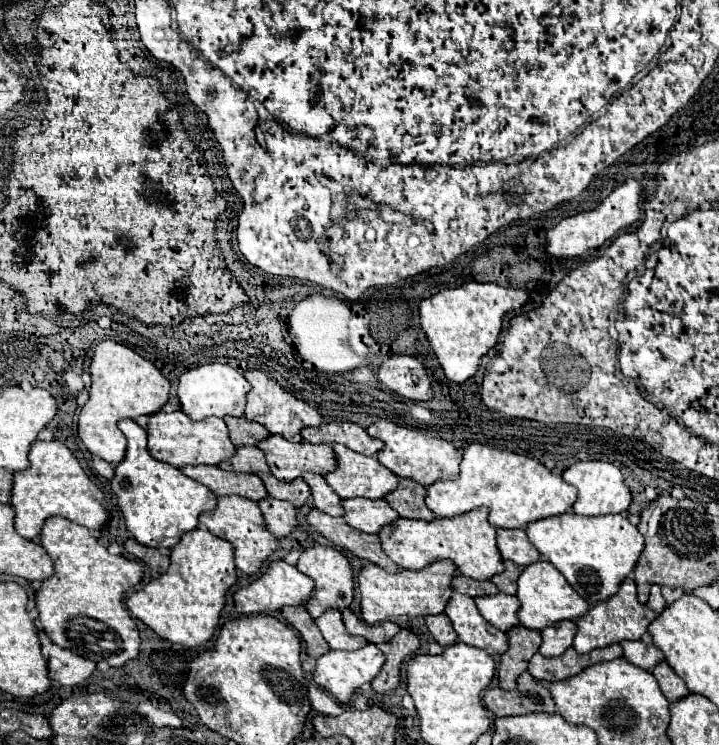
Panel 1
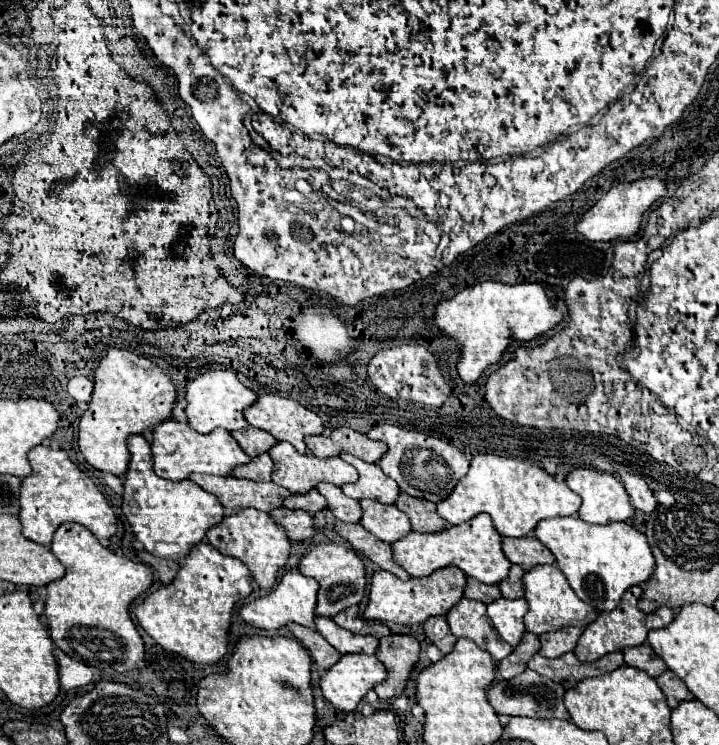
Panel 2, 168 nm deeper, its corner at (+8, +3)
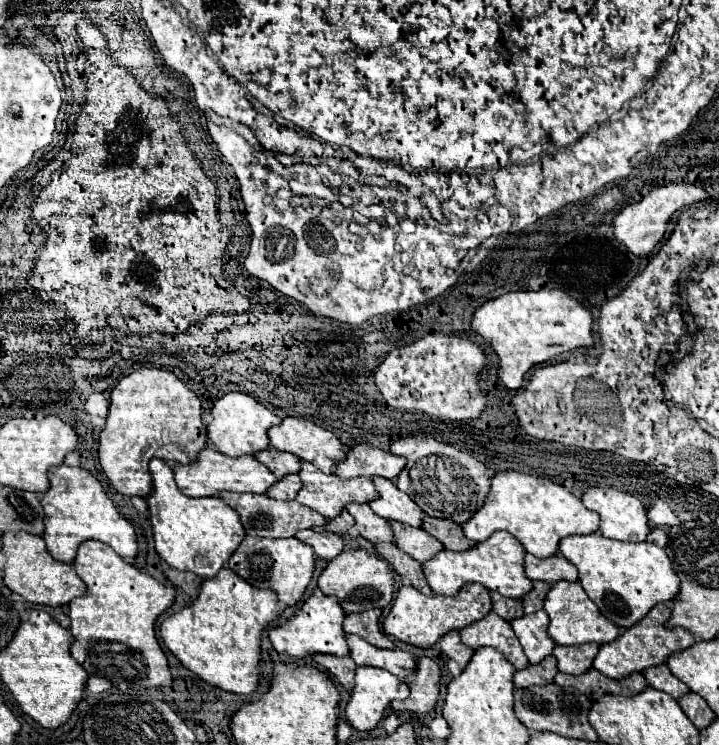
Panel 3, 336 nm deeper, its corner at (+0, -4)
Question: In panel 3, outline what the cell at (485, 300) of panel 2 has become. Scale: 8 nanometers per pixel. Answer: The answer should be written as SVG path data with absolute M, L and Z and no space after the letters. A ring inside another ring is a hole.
M526 290L510 292L500 298L494 298L480 306L472 320L474 332L478 332L500 358L498 378L500 384L518 390L522 386L524 374L536 366L544 364L564 352L576 348L592 348L592 312L562 290Z

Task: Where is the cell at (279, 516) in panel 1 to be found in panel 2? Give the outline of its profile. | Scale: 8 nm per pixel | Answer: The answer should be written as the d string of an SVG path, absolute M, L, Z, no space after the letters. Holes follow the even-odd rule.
M278 507L278 509L272 509L268 515L276 525L280 525L286 531L286 535L290 535L292 541L302 541L314 535L312 517L306 511Z

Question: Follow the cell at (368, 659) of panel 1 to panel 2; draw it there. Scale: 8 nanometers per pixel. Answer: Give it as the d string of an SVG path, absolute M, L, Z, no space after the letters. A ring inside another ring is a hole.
M352 653L320 675L320 689L336 709L354 711L366 691L384 679L386 669L376 655Z

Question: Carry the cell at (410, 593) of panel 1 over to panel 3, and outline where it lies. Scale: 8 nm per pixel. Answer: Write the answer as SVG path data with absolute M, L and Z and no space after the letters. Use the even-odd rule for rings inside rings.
M468 584L456 596L424 596L412 586L402 586L392 602L392 610L384 620L384 632L400 642L416 648L432 648L446 632L460 630L482 620L492 612L492 598L482 584Z

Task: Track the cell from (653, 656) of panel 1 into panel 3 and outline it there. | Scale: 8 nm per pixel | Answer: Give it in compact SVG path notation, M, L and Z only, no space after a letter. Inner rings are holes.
M666 664L648 668L648 670L642 672L642 674L644 674L644 678L648 680L648 684L650 684L652 688L670 694L674 700L680 700L682 696L686 696L686 694L690 692L690 688L688 688L684 682L680 682L680 680L668 670Z

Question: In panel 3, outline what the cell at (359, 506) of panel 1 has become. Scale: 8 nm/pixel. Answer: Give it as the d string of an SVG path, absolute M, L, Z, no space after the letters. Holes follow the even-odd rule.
M392 522L392 528L394 528L398 548L402 548L406 554L410 554L418 562L426 562L436 552L444 550L444 544L440 544L434 536L430 536L422 528L412 528L402 522Z

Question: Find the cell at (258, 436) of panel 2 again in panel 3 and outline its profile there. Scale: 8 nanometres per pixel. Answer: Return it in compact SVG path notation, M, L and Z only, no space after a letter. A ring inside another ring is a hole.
M268 448L264 452L258 452L256 458L280 480L282 476L288 474L298 474L300 472L300 464L302 460L298 460L298 456L292 456L290 452L280 452L276 448Z

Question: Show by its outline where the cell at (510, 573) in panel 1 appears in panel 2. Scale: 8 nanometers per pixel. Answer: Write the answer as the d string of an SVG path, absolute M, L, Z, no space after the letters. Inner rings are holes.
M512 565L510 575L506 577L506 581L498 583L502 597L506 597L506 599L518 599L518 597L524 595L524 587L522 587L522 581L520 581L522 575L524 575L524 569L518 567L518 565Z

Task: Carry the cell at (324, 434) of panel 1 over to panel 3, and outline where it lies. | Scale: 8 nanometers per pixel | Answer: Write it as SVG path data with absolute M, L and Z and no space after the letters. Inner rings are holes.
M358 444L348 452L348 458L336 466L336 474L340 478L382 476L394 480L404 466L406 466L406 458L394 456L392 452L384 452L368 444Z

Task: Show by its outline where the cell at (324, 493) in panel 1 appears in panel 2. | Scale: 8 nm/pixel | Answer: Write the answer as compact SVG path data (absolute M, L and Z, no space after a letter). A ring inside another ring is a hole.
M322 483L318 485L318 493L322 493L328 501L328 509L332 511L332 515L344 523L358 523L362 517L362 509L358 505L358 501L346 497L342 493L340 487L330 485L330 483Z

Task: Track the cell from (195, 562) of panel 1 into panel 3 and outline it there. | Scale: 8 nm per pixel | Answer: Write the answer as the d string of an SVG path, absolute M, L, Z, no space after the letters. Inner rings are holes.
M222 568L216 578L204 580L200 596L192 606L162 622L160 638L182 666L204 682L226 692L248 696L258 690L262 678L260 636L278 618L278 596L272 590L256 590L232 570Z

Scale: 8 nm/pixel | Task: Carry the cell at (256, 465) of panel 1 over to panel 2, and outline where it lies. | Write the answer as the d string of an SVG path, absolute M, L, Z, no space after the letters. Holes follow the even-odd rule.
M260 453L258 457L250 459L246 465L238 465L238 469L234 469L232 475L252 479L252 481L270 481L272 469L274 469L274 463L268 457L268 453Z

